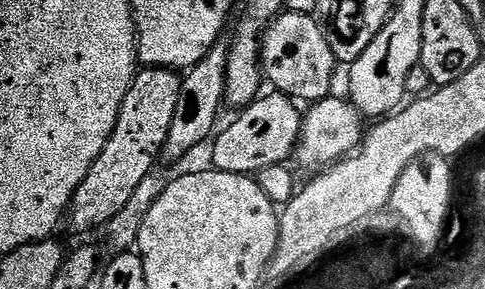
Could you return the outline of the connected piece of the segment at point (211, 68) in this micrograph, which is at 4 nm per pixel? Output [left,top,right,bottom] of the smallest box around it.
[163,44,227,162]

